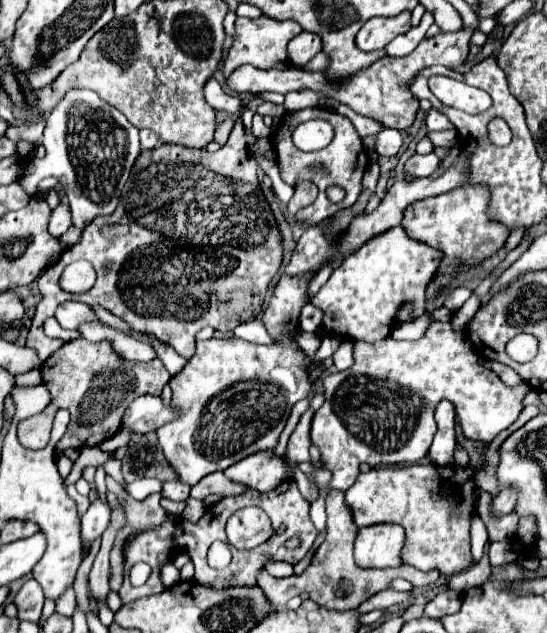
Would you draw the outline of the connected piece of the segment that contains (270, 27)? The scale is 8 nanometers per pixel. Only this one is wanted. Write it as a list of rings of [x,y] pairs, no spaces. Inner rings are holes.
[[[261,16],[257,20],[249,18],[237,18],[235,22],[235,40],[227,52],[227,58],[223,62],[223,76],[227,78],[235,68],[243,64],[253,64],[255,68],[271,70],[271,68],[285,68],[289,64],[287,60],[287,42],[299,34],[303,28],[295,20],[275,20],[269,16]]]

